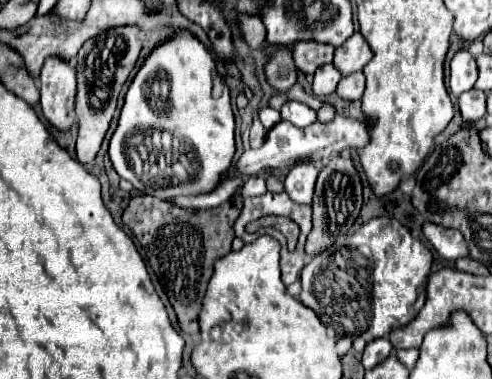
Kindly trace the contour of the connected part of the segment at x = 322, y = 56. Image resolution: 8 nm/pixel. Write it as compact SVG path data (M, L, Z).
M301 41L293 47L293 61L305 75L315 73L317 67L333 61L333 47L315 41Z

